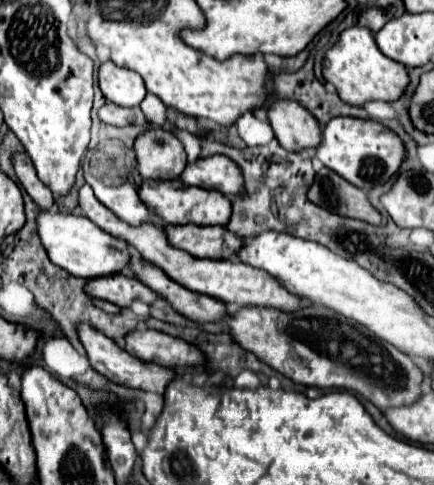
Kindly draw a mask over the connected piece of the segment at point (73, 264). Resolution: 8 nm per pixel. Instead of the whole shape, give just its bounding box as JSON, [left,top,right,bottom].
[36,211,130,279]

